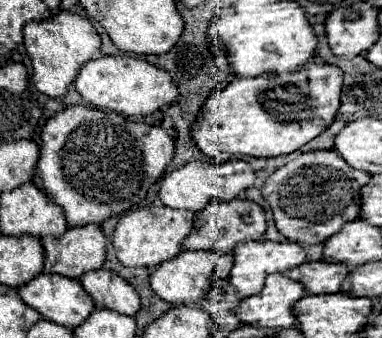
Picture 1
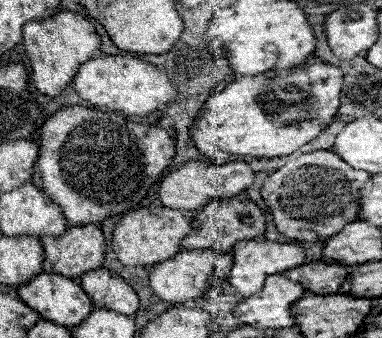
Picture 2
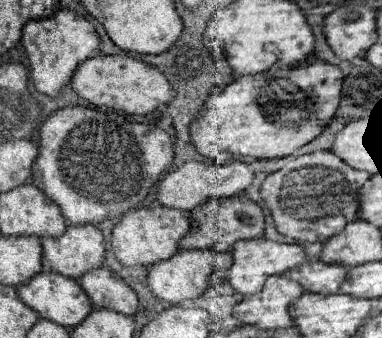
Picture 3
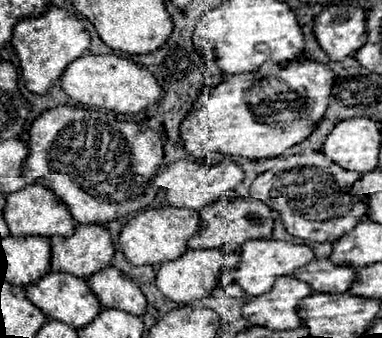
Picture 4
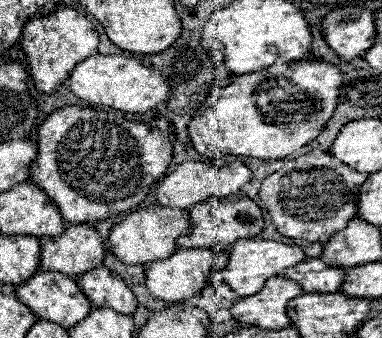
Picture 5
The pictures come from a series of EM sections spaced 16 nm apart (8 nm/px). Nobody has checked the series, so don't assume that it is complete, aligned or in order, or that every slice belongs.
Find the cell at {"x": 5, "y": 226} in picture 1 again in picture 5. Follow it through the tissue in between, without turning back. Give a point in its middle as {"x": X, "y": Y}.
{"x": 26, "y": 210}

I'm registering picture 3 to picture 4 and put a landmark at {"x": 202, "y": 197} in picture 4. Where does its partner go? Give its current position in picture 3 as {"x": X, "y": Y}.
{"x": 193, "y": 197}

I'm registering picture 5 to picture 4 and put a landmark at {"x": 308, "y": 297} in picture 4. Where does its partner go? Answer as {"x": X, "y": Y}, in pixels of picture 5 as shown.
{"x": 299, "y": 297}

